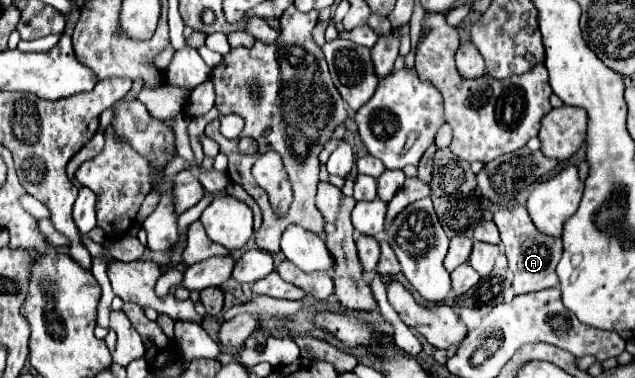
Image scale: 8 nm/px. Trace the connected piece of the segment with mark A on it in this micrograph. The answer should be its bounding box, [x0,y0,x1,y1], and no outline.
[493,205,563,295]

